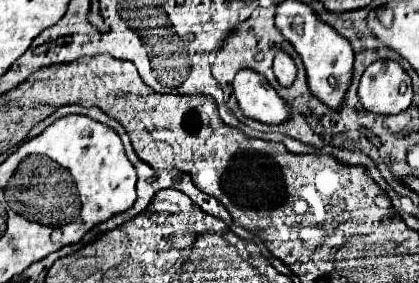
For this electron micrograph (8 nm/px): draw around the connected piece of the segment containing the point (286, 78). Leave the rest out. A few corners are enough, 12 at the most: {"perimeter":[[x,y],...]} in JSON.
{"perimeter":[[285,51],[275,55],[273,73],[281,87],[295,81],[297,69]]}

